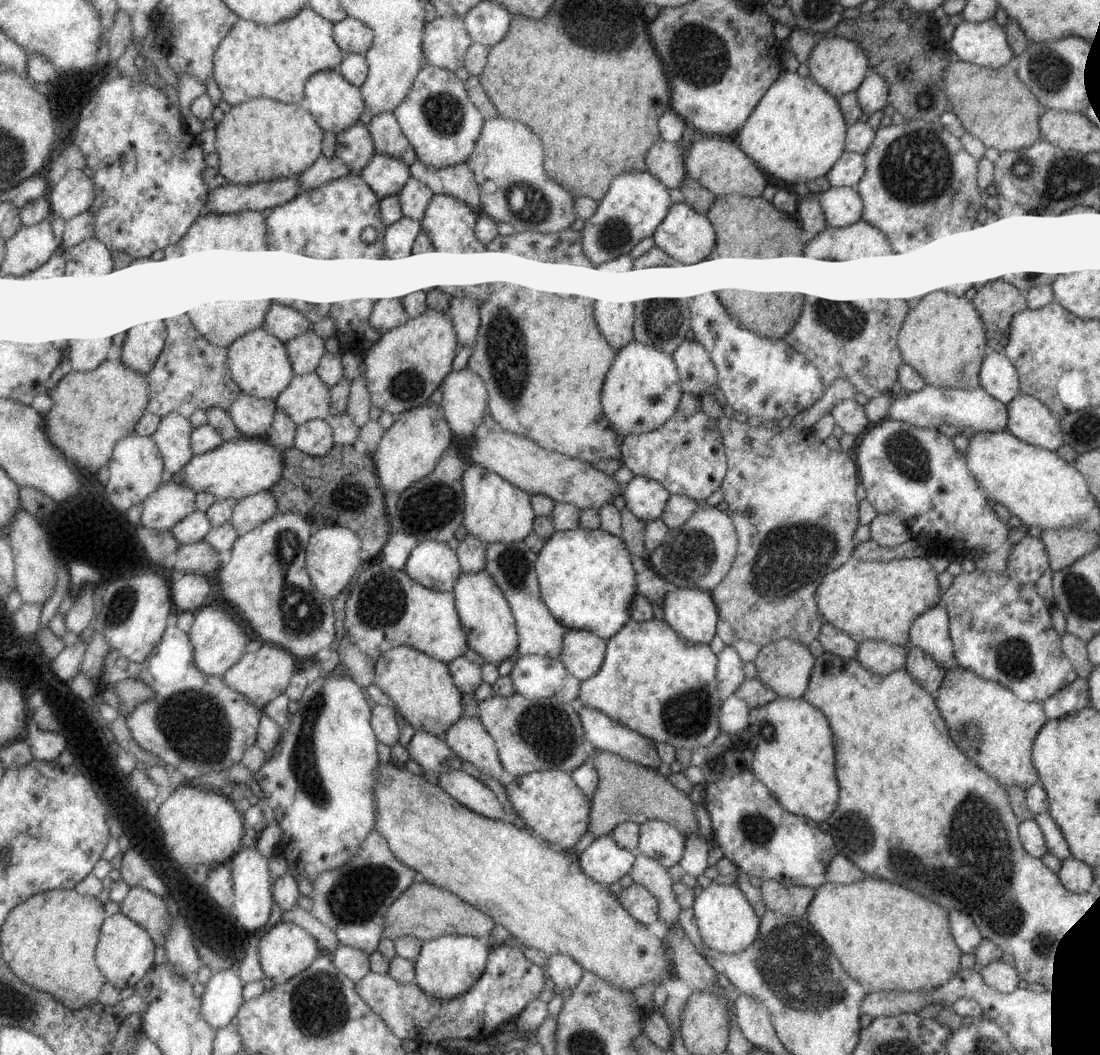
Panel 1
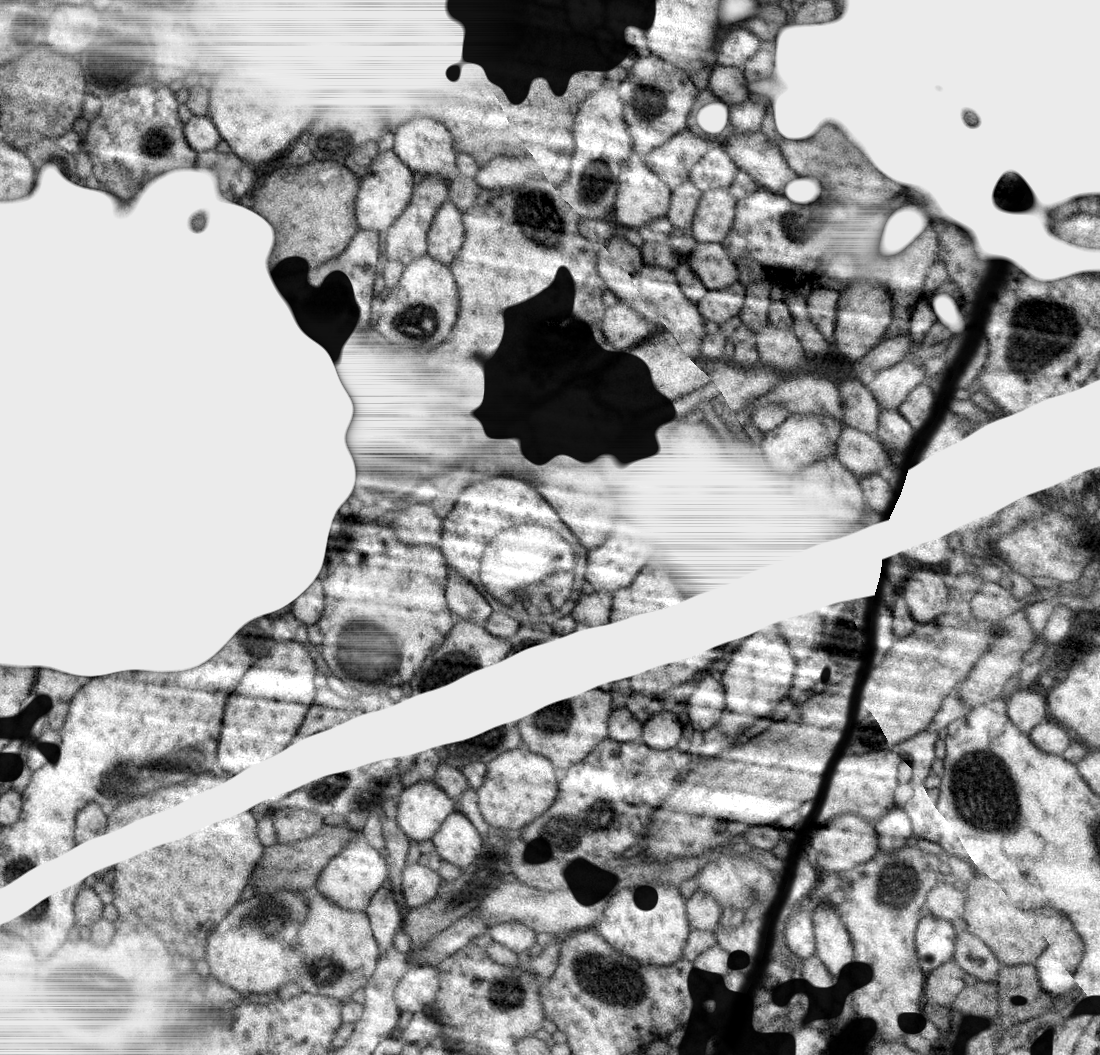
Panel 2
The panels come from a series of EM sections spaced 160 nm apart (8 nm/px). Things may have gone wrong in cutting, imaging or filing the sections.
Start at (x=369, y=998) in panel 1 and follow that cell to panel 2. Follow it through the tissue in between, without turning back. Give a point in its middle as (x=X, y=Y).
(x=608, y=1005)

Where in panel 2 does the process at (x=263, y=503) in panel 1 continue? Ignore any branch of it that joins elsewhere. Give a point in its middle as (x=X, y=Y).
(x=861, y=456)

